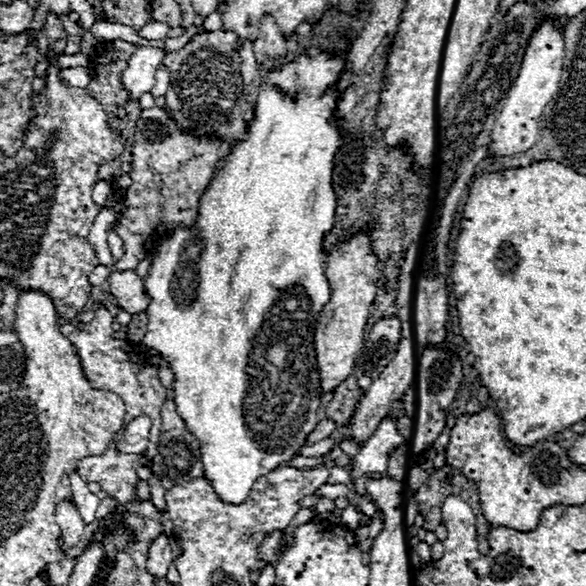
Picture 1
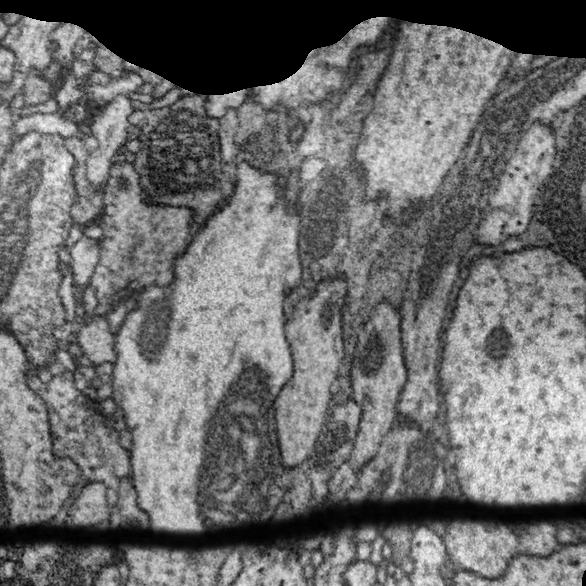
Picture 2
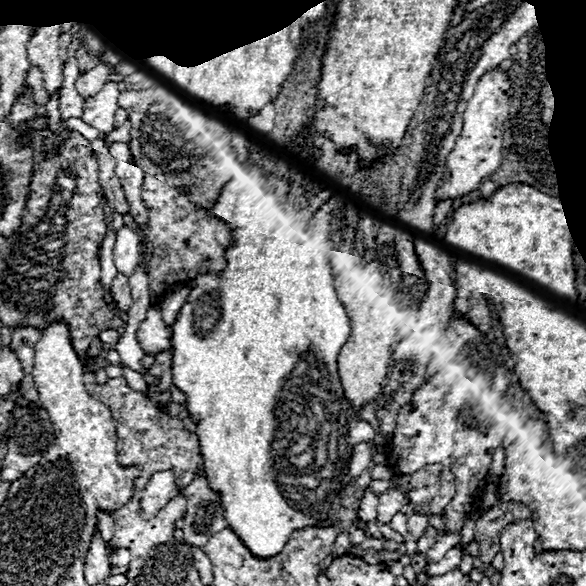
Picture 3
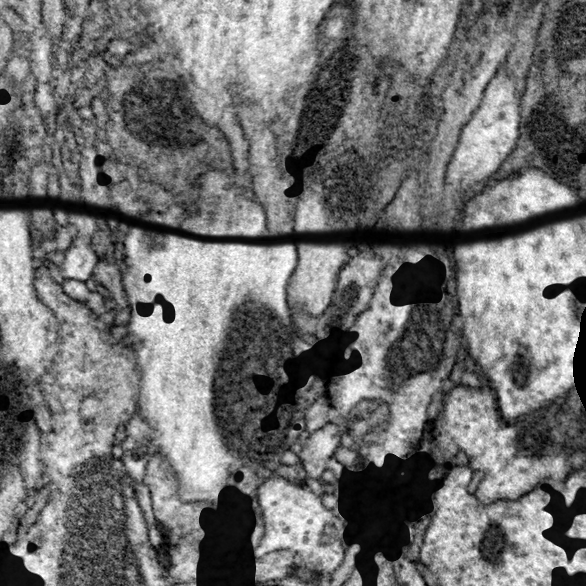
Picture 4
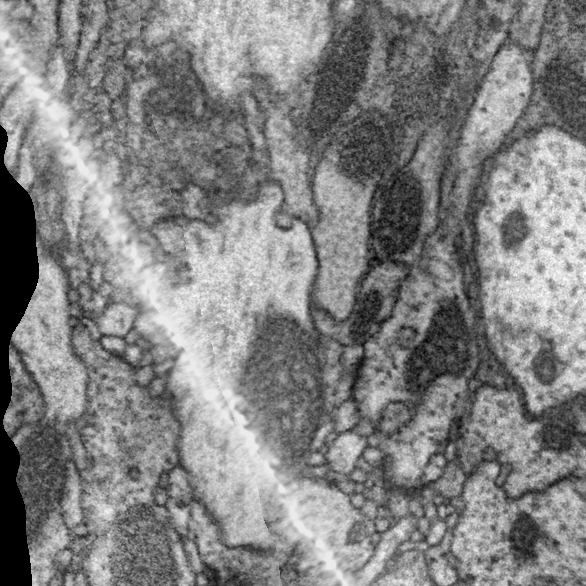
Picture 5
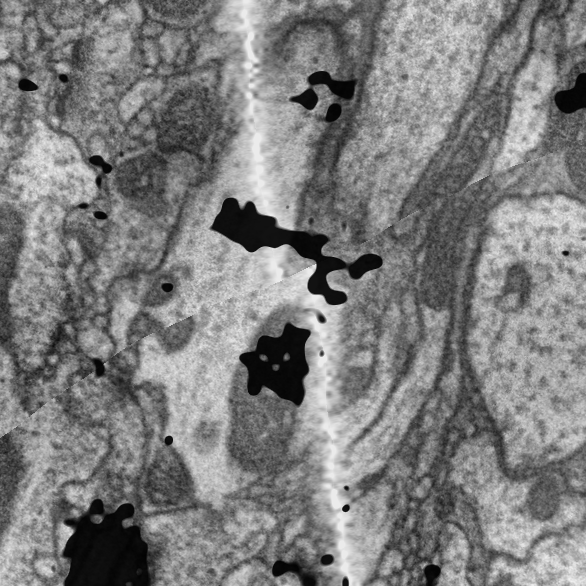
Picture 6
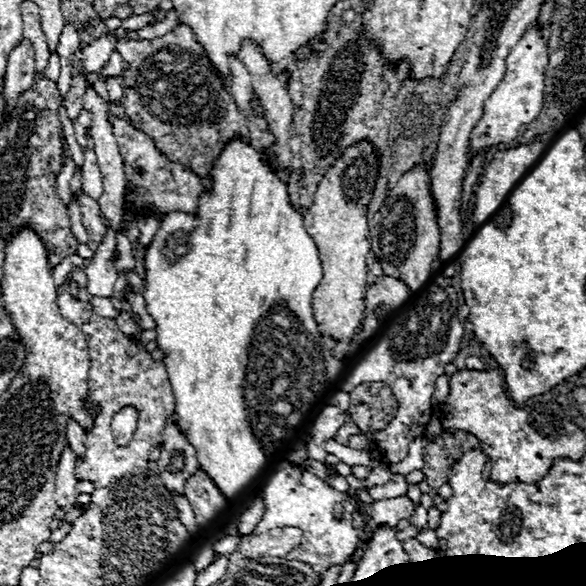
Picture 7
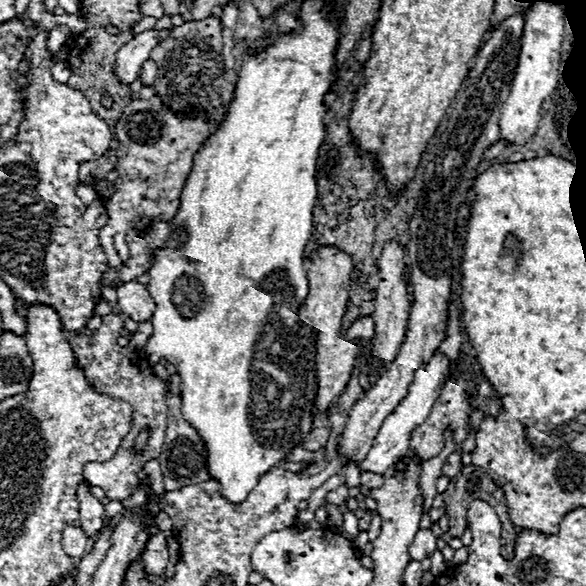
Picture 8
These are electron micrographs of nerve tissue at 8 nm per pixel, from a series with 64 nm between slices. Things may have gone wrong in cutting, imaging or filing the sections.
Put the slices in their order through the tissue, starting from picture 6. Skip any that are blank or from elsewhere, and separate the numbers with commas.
6, 8, 1, 2, 3, 7, 4, 5

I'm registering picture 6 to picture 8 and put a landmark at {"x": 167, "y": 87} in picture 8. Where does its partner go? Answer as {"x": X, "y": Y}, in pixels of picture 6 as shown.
{"x": 159, "y": 139}

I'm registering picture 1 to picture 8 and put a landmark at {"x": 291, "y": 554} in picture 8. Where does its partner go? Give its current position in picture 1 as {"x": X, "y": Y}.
{"x": 291, "y": 550}

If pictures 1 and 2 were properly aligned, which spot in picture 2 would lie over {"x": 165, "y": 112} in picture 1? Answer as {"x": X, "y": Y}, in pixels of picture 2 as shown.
{"x": 142, "y": 167}

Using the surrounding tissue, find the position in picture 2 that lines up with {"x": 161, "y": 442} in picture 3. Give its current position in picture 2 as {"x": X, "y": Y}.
{"x": 92, "y": 451}

